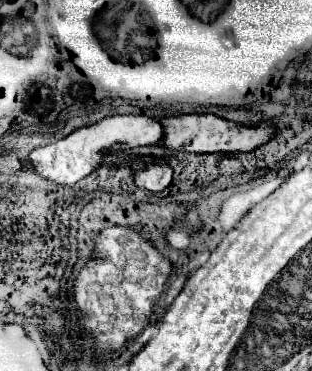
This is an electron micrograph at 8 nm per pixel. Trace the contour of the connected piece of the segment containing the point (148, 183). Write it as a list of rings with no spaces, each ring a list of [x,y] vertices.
[[[165,163],[147,165],[143,171],[135,173],[135,183],[147,187],[149,191],[163,191],[171,183],[171,169]]]

